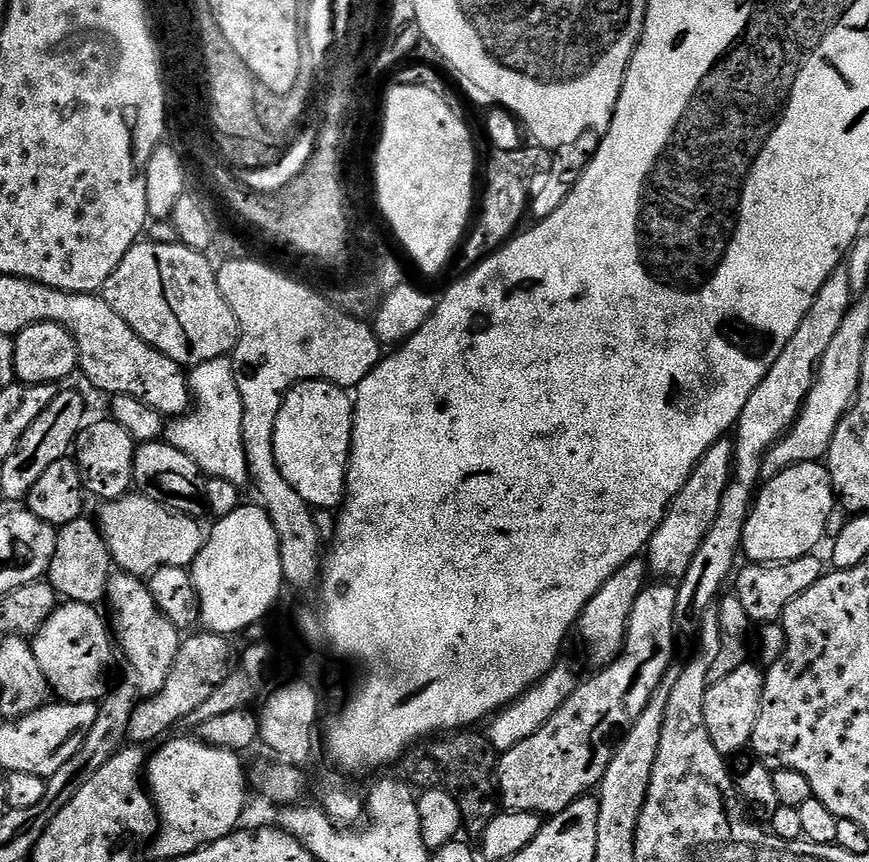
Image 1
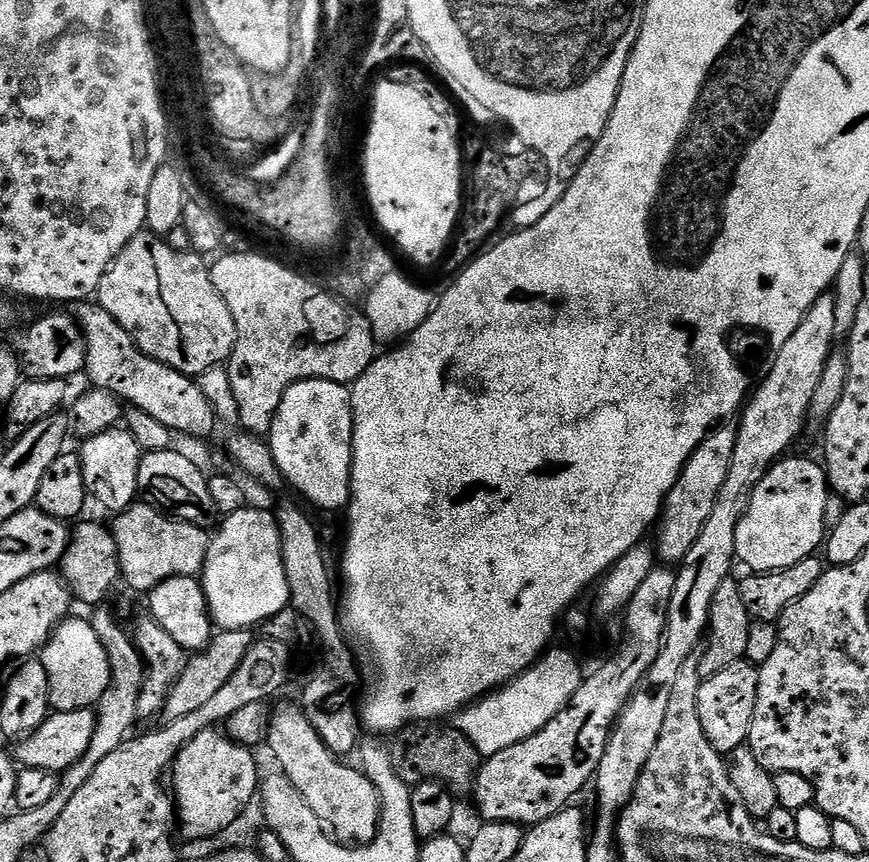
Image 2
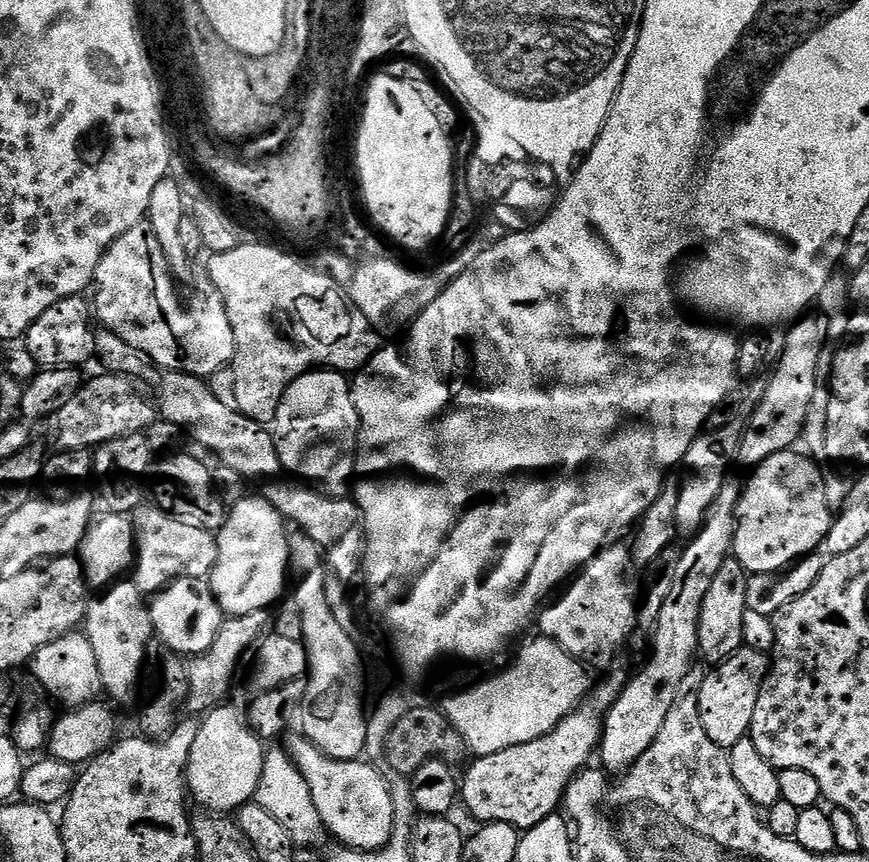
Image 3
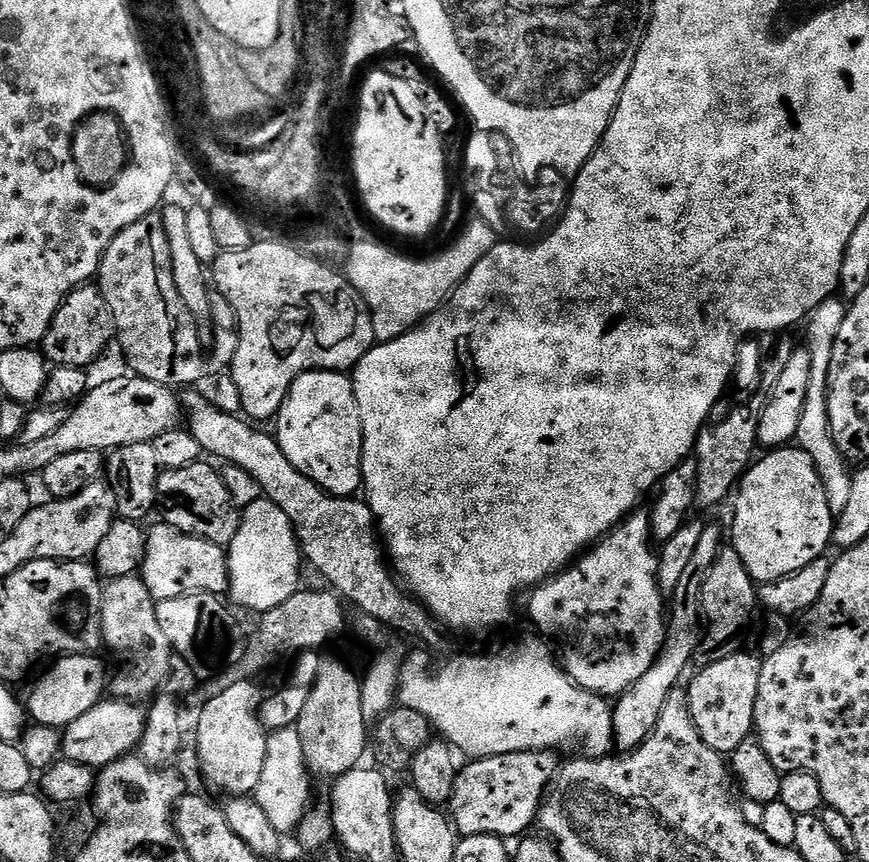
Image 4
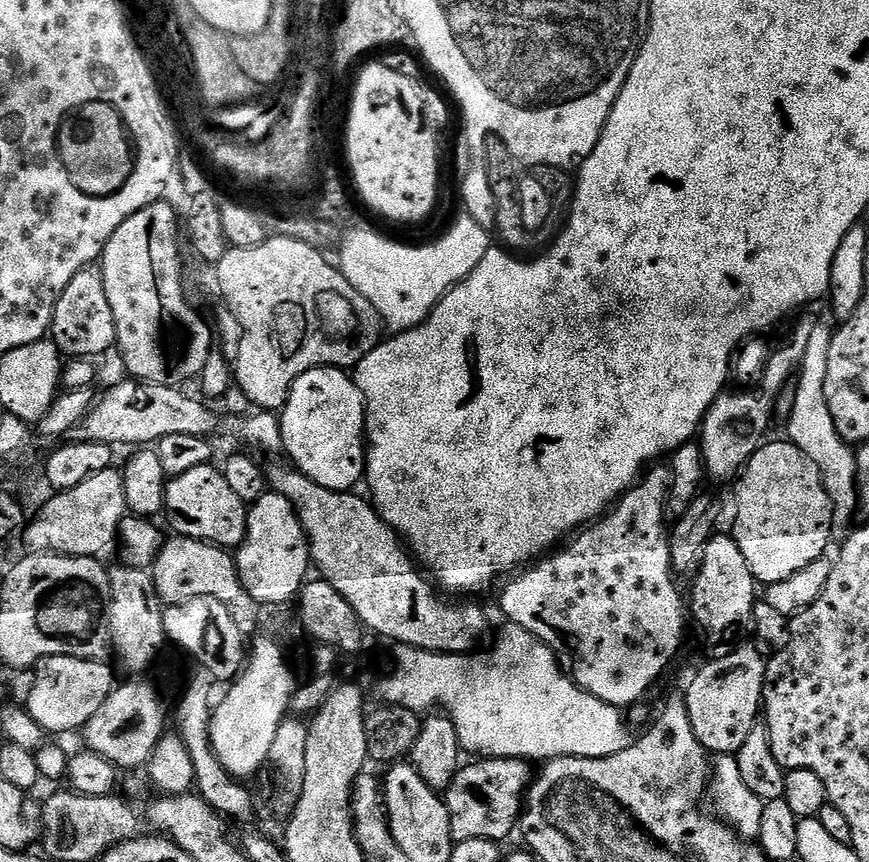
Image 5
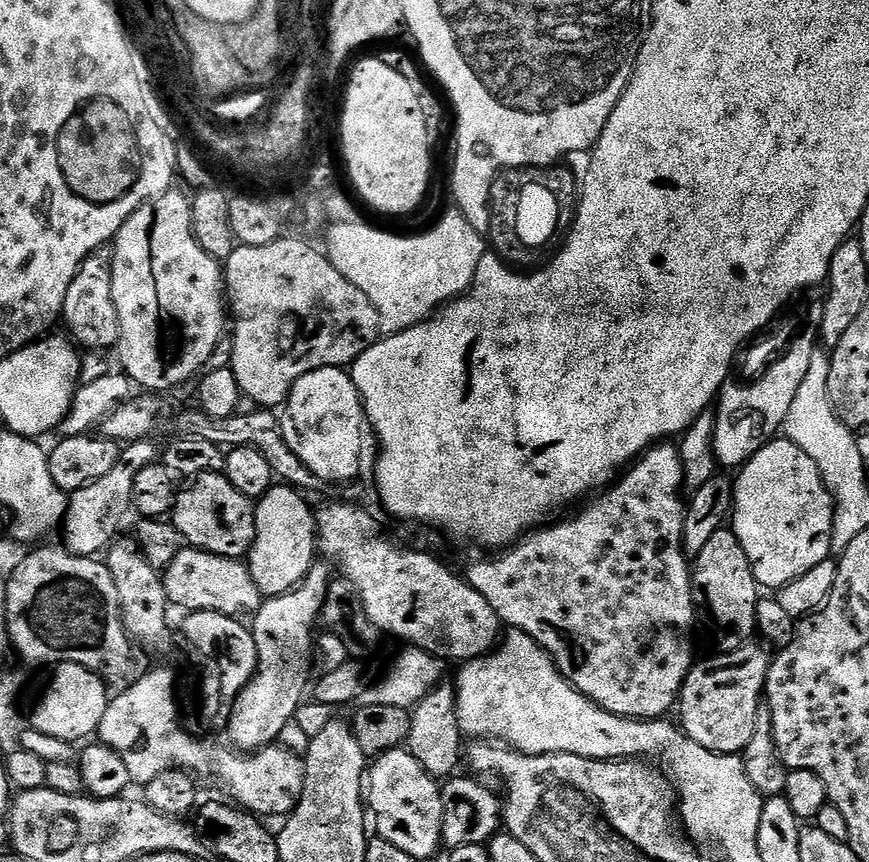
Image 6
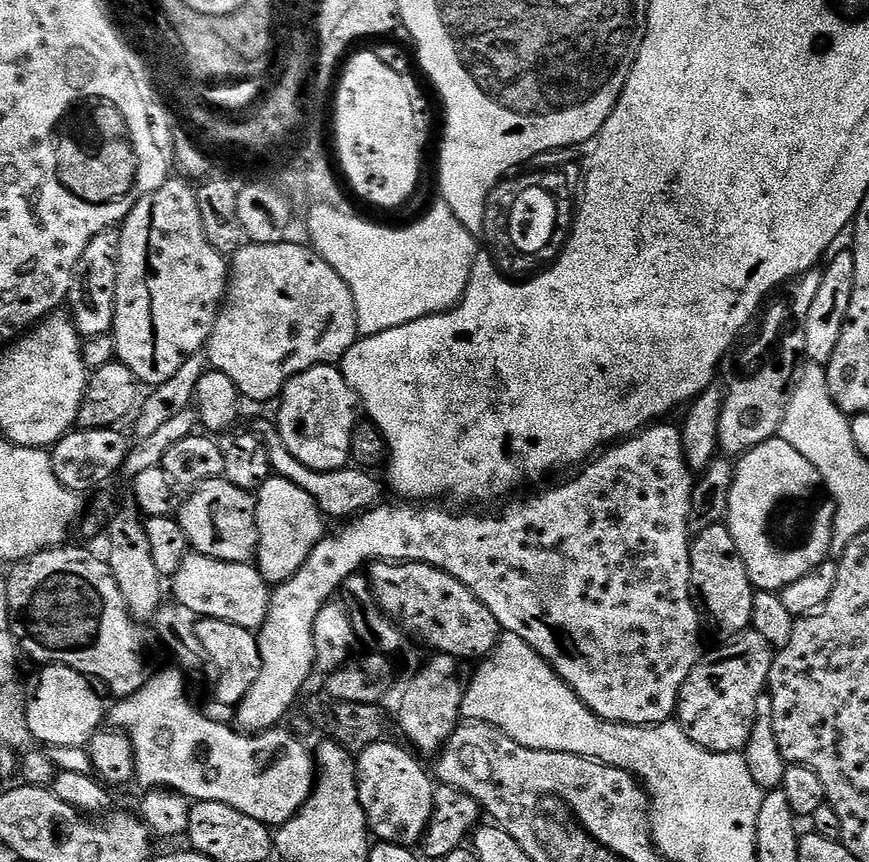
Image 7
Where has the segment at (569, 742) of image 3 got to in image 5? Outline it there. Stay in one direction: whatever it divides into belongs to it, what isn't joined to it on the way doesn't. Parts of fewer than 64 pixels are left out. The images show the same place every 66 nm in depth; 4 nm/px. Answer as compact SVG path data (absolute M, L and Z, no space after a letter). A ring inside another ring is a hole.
M480 758L477 761L477 764L465 763L443 793L444 802L450 810L452 838L456 842L462 840L504 842L511 832L517 831L520 814L526 803L526 793L534 779L534 768L529 761L511 758Z

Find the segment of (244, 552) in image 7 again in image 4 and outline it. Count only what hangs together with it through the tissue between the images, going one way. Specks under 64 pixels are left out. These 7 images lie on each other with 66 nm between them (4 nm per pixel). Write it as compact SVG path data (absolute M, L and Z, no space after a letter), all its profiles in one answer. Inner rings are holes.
M197 462L181 468L165 468L156 483L156 498L159 507L164 507L167 523L173 524L191 536L201 536L203 540L213 540L215 544L227 546L232 543L240 525L241 513L226 490L219 471L205 462Z

